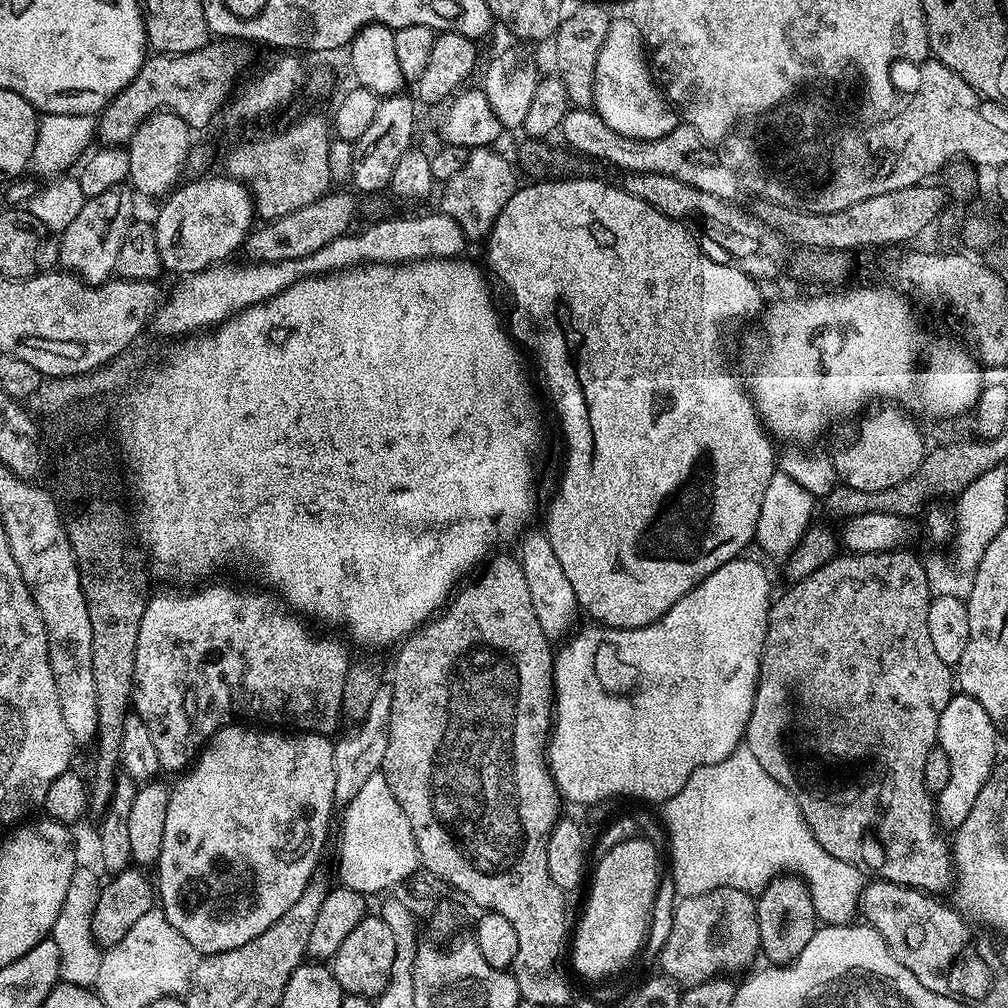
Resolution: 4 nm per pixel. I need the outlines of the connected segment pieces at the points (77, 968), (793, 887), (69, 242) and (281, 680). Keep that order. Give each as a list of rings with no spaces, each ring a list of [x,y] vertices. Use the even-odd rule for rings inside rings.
[[[84,866],[77,867],[75,874],[70,878],[66,902],[62,902],[62,910],[50,933],[51,940],[57,943],[58,953],[61,954],[59,979],[65,984],[76,984],[80,988],[86,988],[95,985],[98,978],[102,949],[92,933],[92,918],[94,906],[98,906],[101,887],[102,880]]]
[[[795,874],[775,876],[755,897],[758,914],[758,934],[760,935],[760,952],[767,963],[772,966],[790,964],[802,950],[806,950],[810,938],[814,938],[818,921],[814,902],[808,895],[808,885]]]
[[[124,184],[105,190],[103,194],[87,197],[78,218],[74,218],[74,222],[70,222],[70,226],[59,233],[59,267],[73,276],[79,276],[88,284],[102,284],[109,279],[116,271],[122,238],[126,238],[126,230],[130,230],[137,215],[135,199],[137,197],[133,189]]]
[[[208,584],[197,592],[160,592],[156,597],[149,599],[144,605],[142,626],[138,626],[138,642],[136,643],[136,661],[134,662],[134,687],[132,702],[135,715],[146,722],[146,730],[150,730],[150,738],[154,742],[154,751],[158,753],[158,762],[166,773],[187,769],[195,761],[204,745],[212,739],[220,728],[227,728],[236,722],[260,722],[256,720],[285,720],[285,725],[299,726],[301,729],[332,734],[332,731],[342,721],[344,710],[343,691],[346,685],[347,670],[350,663],[348,648],[340,640],[332,636],[319,636],[311,632],[305,621],[295,611],[283,603],[279,595],[271,591],[264,592],[239,592],[228,584]]]

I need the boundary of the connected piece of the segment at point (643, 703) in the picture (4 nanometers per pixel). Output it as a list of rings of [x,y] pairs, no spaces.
[[[737,558],[731,560],[730,562],[723,564],[718,570],[714,570],[714,574],[710,574],[697,588],[692,588],[678,602],[674,602],[674,606],[670,606],[668,613],[666,613],[662,619],[654,621],[653,624],[647,624],[641,628],[606,628],[603,624],[592,622],[589,623],[589,628],[582,629],[573,640],[565,639],[563,641],[565,644],[562,645],[561,648],[558,648],[552,661],[554,723],[550,729],[550,739],[546,749],[546,759],[548,762],[548,771],[552,773],[552,777],[556,783],[556,789],[560,791],[561,797],[563,797],[567,803],[569,800],[572,804],[596,804],[599,800],[610,799],[611,796],[637,796],[640,800],[660,800],[659,802],[666,802],[670,798],[674,798],[674,794],[678,794],[678,790],[682,790],[682,786],[686,786],[686,782],[690,778],[690,774],[694,774],[694,770],[698,770],[702,766],[710,766],[714,762],[722,762],[734,749],[741,747],[744,731],[750,722],[750,710],[754,706],[756,687],[760,681],[760,655],[764,649],[764,639],[766,638],[766,630],[768,629],[770,597],[773,595],[772,584],[768,581],[767,570],[756,560],[744,559],[745,558]]]

